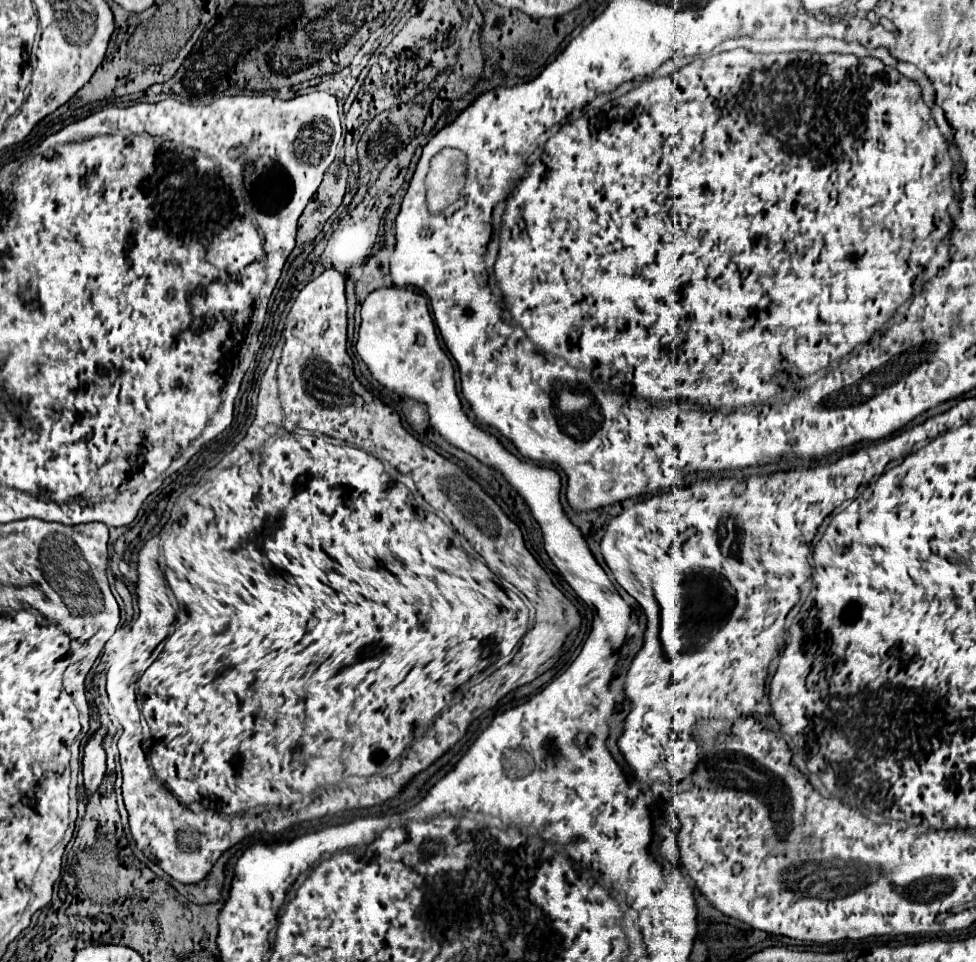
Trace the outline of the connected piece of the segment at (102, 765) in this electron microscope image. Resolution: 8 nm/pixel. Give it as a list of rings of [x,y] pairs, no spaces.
[[[100,728],[86,744],[84,758],[82,758],[82,776],[84,776],[84,788],[86,794],[92,796],[98,792],[104,776],[106,776],[106,754],[102,750],[102,738],[106,734],[106,728]]]

